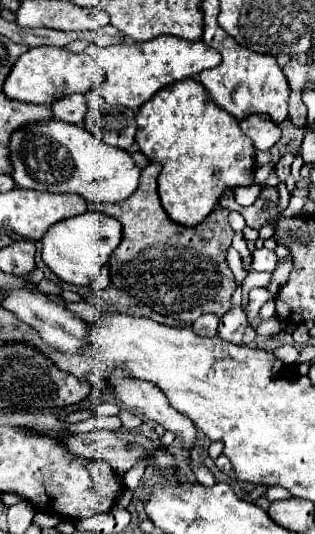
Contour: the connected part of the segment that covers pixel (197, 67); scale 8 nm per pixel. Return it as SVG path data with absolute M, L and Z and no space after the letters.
M161 35L157 39L145 43L123 43L99 49L95 61L105 71L105 81L99 85L101 97L109 105L123 105L131 109L139 109L145 101L149 101L159 89L193 77L203 69L213 69L221 63L221 55L207 47L203 41L183 41L179 37Z

